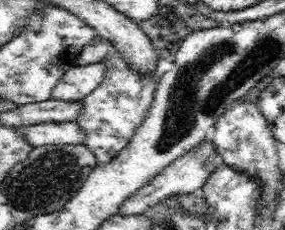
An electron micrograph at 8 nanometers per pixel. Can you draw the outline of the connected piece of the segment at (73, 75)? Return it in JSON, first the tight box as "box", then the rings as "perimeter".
{"box":[52,61,106,101],"perimeter":[[[106,61],[80,66],[74,64],[62,75],[52,88],[52,98],[66,101],[81,101],[88,96],[106,76]]]}

